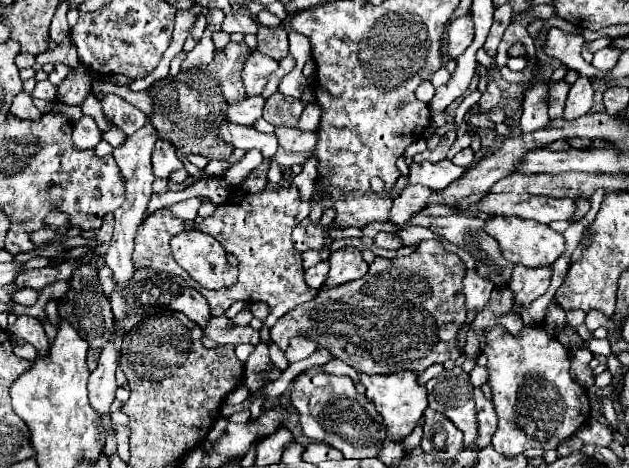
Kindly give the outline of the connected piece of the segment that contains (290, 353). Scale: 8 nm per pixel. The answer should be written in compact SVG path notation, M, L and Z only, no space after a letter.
M294 337L294 339L290 341L290 345L288 345L288 349L286 349L284 355L286 355L286 359L288 359L290 363L296 363L296 361L300 361L300 359L310 357L314 351L316 351L314 341L310 341L310 339L306 339L306 337Z

